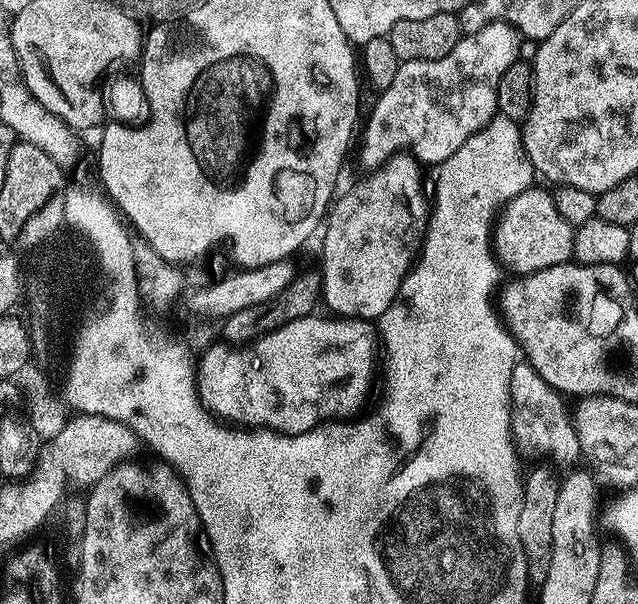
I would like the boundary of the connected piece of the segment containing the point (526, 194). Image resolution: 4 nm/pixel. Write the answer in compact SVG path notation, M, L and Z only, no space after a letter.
M533 186L515 196L504 205L494 226L494 250L500 262L507 269L513 268L520 276L566 264L573 259L574 226L562 218L555 195L547 187L544 188Z

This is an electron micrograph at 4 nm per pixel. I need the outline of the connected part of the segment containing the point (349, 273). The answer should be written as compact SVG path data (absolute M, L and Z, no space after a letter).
M407 154L391 156L381 168L369 171L367 175L365 175L368 177L366 177L361 184L354 185L344 197L341 195L339 199L329 207L326 223L322 228L322 236L324 232L324 257L321 258L320 264L318 263L318 268L320 274L322 304L323 307L326 306L329 308L325 309L327 309L333 317L376 322L379 321L380 315L386 310L386 306L390 306L390 302L394 302L394 298L398 294L398 290L402 286L406 274L411 270L418 255L418 249L422 243L422 237L424 235L424 227L427 224L427 217L430 211L430 200L426 195L426 192L424 196L424 180L420 177L420 171L422 171L421 165L413 156Z

